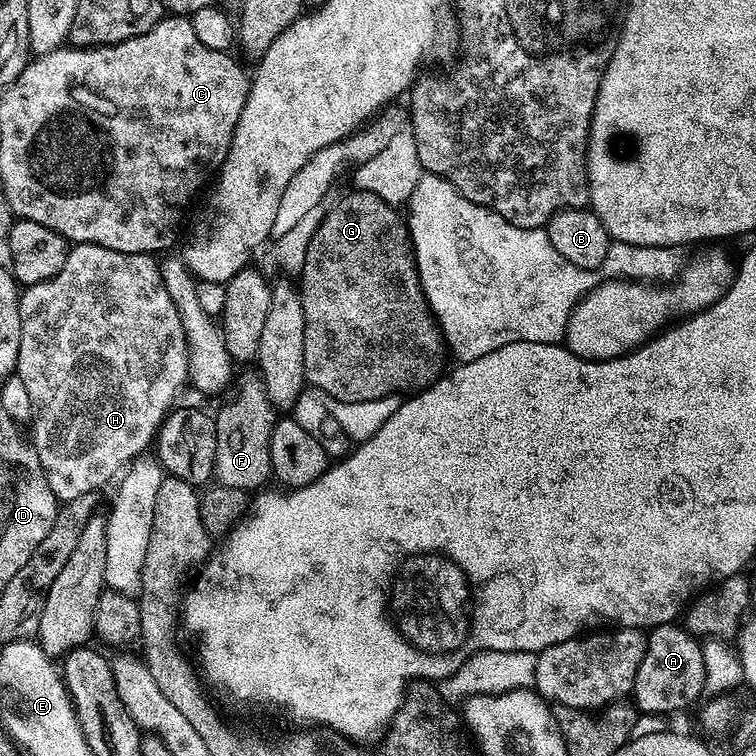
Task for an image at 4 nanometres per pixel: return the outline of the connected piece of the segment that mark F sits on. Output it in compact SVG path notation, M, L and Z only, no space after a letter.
M259 371L244 372L231 381L228 401L214 412L216 421L215 479L226 487L260 490L272 476L270 434L278 419Z

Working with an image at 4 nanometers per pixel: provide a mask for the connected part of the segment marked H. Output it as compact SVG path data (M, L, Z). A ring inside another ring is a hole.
M78 244L69 247L66 266L62 266L62 270L54 274L54 278L46 282L29 284L20 292L20 325L22 326L22 342L18 346L16 372L26 384L26 391L32 403L31 443L42 462L46 482L50 482L50 490L54 490L57 501L67 502L74 498L82 498L82 494L96 492L103 484L110 483L112 479L115 481L128 465L147 449L144 447L147 444L149 447L155 441L165 416L172 411L178 397L185 391L189 383L188 348L182 321L175 304L171 302L166 292L166 286L163 285L159 265L151 255L143 252L126 254L97 244Z

